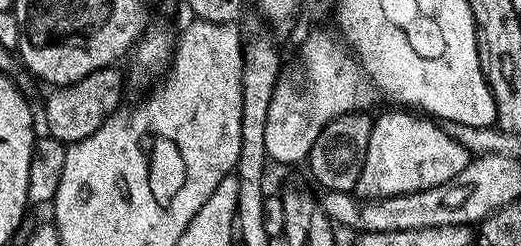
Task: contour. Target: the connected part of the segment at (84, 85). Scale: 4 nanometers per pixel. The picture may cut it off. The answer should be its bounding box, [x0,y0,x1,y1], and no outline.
[44,67,124,143]

